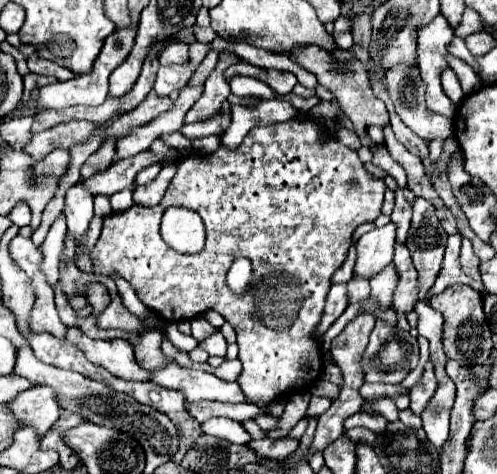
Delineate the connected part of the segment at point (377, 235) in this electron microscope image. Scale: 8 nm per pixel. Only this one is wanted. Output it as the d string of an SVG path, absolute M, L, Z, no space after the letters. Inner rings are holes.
M394 224L374 228L372 232L364 234L356 242L354 276L370 280L380 270L384 270L392 262L394 242L396 242L396 226Z

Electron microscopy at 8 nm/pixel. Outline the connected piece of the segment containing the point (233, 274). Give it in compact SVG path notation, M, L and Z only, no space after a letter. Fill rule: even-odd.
M238 258L228 272L228 284L234 284L236 294L242 294L250 288L250 282L252 282L252 264L246 258Z

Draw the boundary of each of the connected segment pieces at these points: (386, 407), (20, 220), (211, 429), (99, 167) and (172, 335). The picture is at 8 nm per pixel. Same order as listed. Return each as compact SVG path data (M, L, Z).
M382 398L369 402L372 408L377 413L381 413L389 422L394 422L399 419L399 410L391 398Z
M19 203L15 208L13 208L10 214L8 214L8 218L19 227L29 225L31 221L30 208L25 203Z
M212 418L212 420L204 422L202 432L222 438L222 440L230 440L234 444L248 444L252 440L252 436L244 430L242 424L232 422L228 418Z
M100 146L100 150L96 150L92 156L88 156L88 160L82 166L82 178L90 178L96 172L106 170L112 164L114 158L114 146Z
M174 322L168 324L168 338L170 338L170 342L172 342L178 350L184 350L184 352L190 352L190 350L194 350L194 348L198 346L198 342L196 342L192 336L186 336L186 334L178 332L178 328L176 328Z

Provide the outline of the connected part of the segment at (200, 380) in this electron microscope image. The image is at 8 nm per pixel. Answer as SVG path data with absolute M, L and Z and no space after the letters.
M170 364L166 370L154 372L152 382L164 388L184 392L186 402L200 402L200 400L246 402L238 382L224 382L214 374L194 368L180 368L176 364Z

